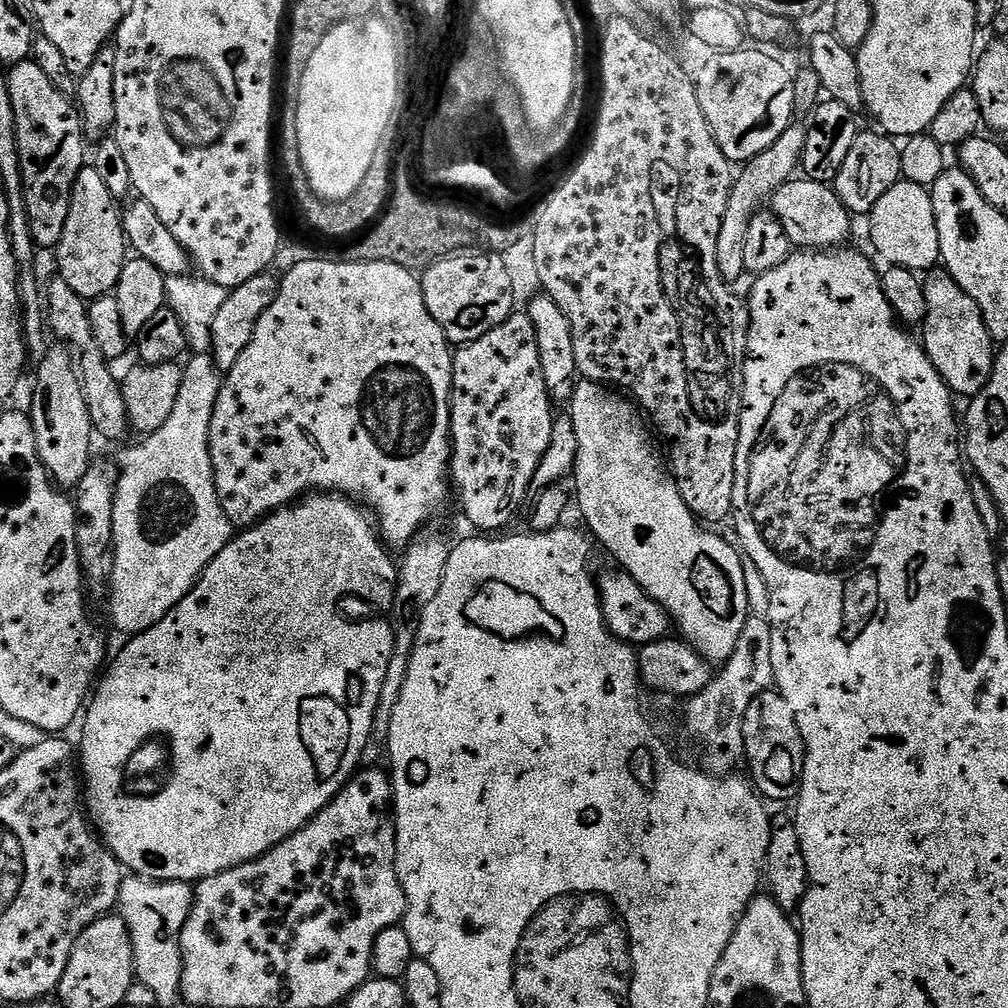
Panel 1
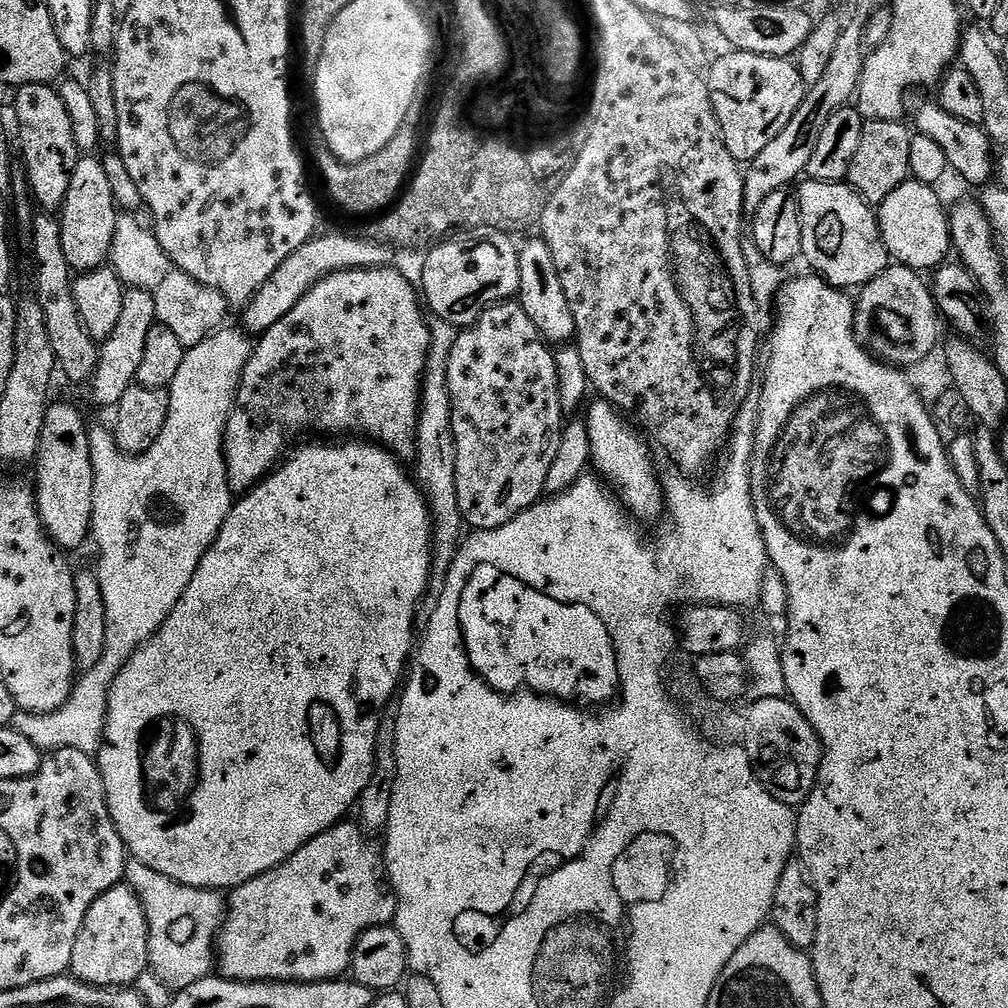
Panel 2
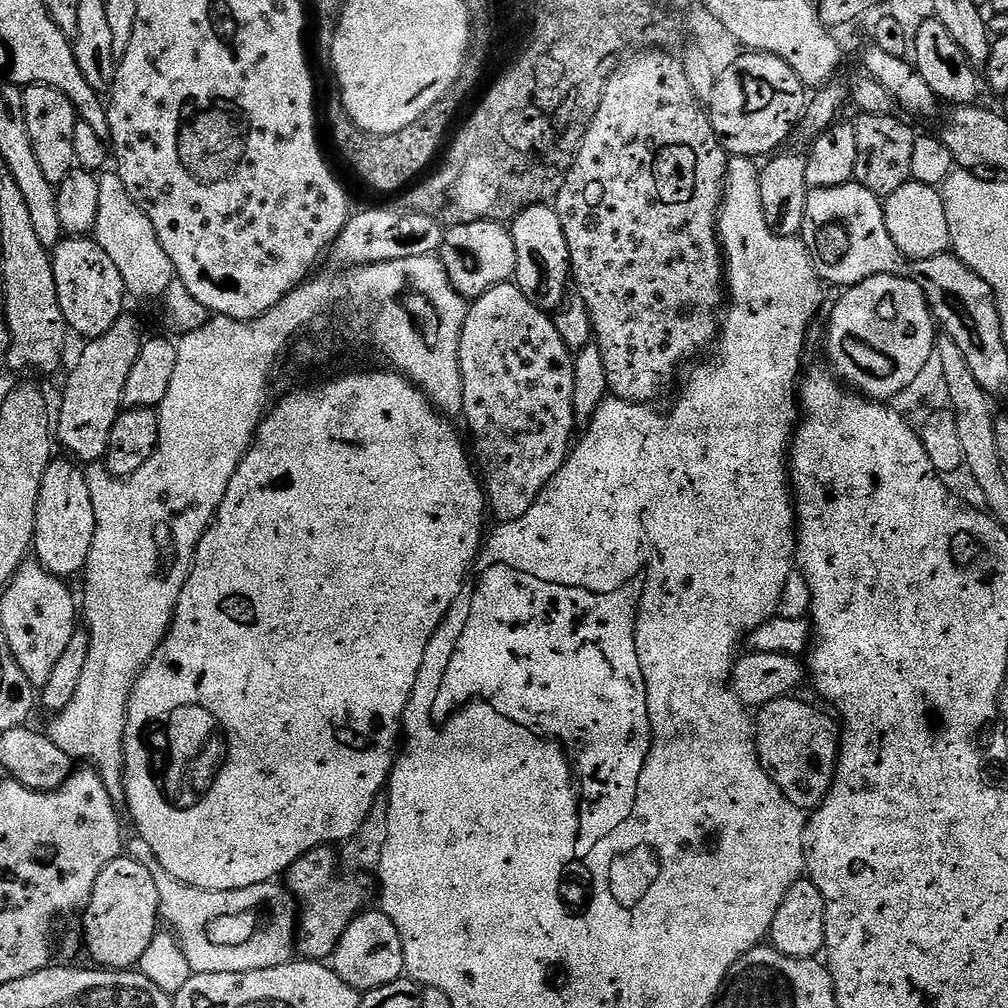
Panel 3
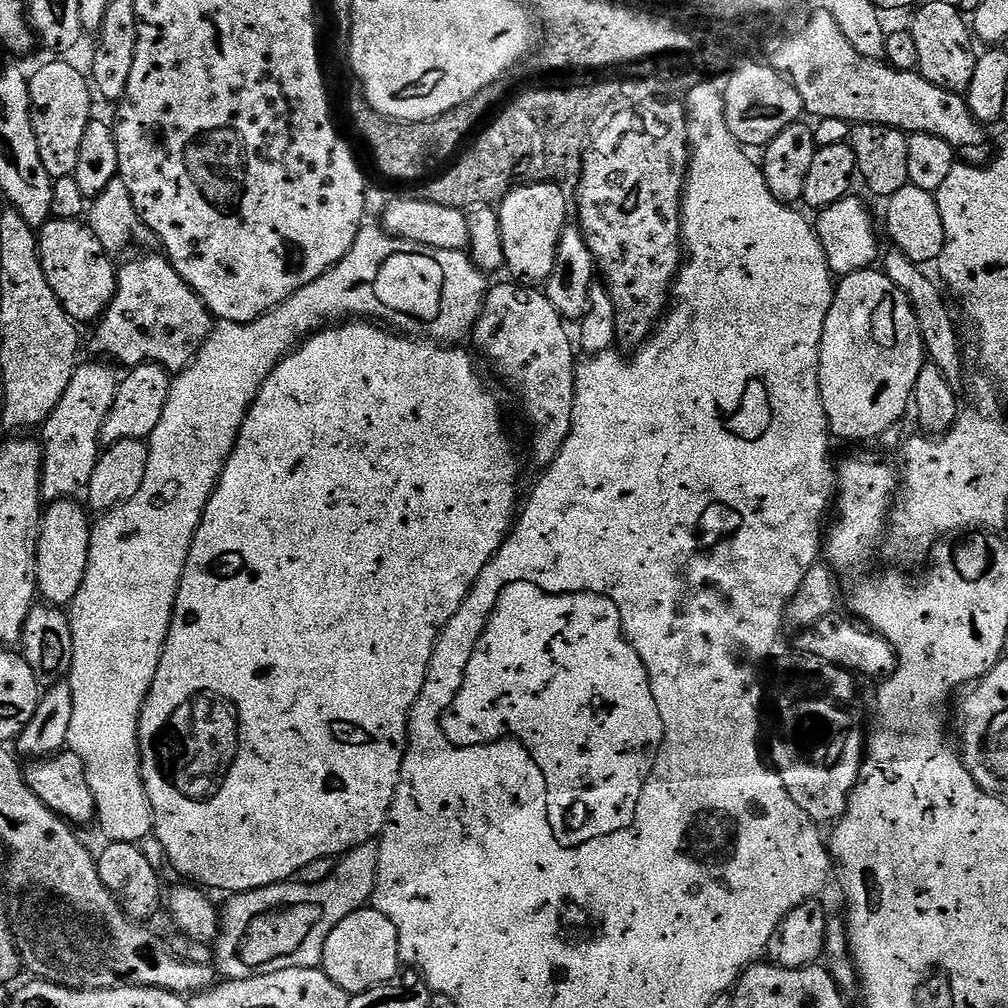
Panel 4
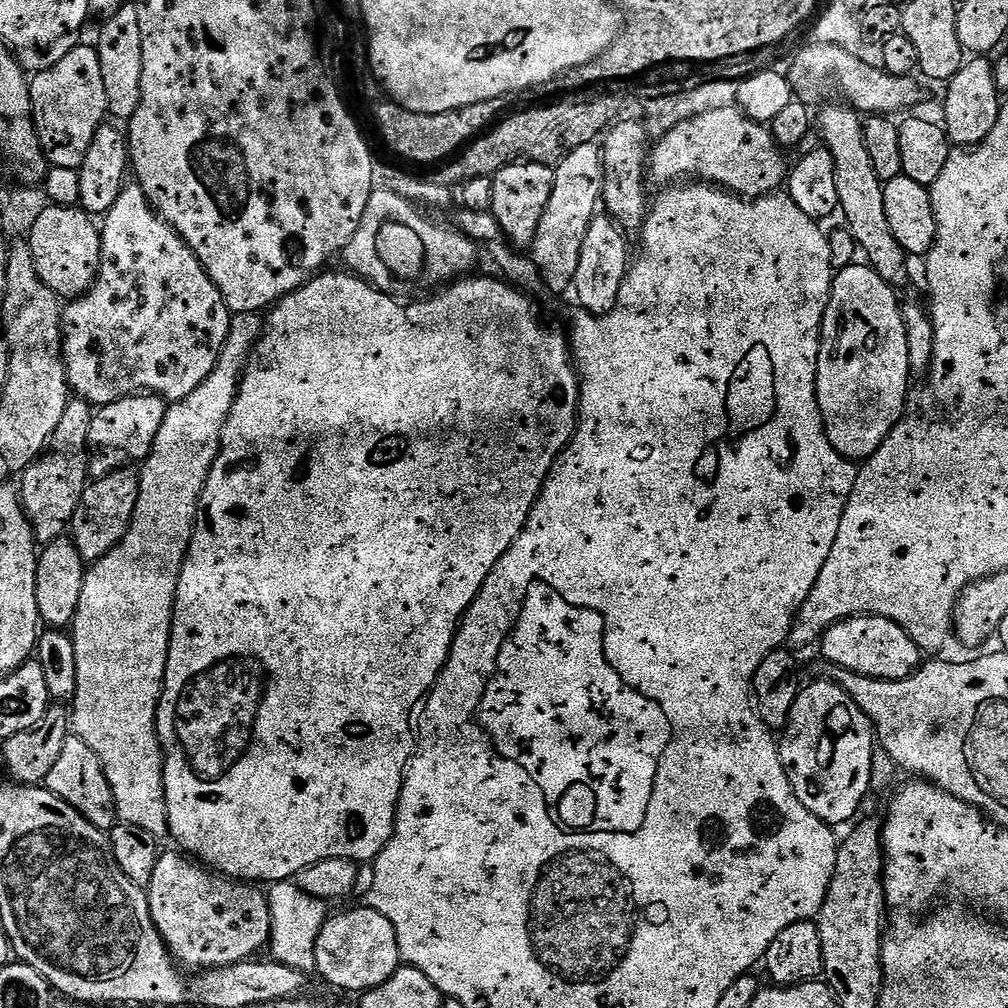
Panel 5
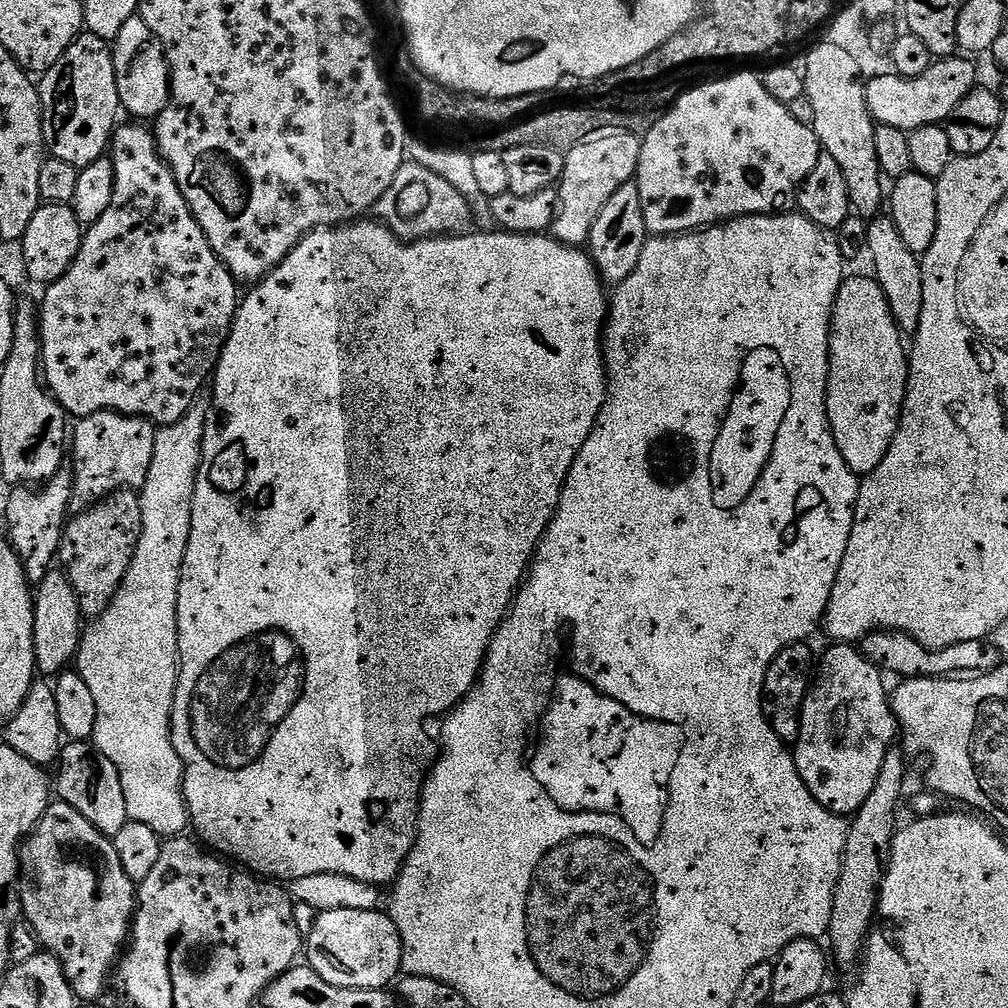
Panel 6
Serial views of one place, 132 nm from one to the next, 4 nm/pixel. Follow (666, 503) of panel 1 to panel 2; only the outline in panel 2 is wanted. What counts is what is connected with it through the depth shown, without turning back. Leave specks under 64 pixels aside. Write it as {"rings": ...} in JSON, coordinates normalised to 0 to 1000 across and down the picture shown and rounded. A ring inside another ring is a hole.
{"rings":[[[591,395],[591,398],[587,402],[585,401],[582,402],[584,405],[581,418],[587,443],[586,459],[589,464],[592,464],[590,467],[596,473],[603,472],[599,473],[602,479],[608,485],[613,486],[614,495],[628,513],[634,514],[636,517],[647,515],[650,517],[660,507],[661,501],[657,476],[654,471],[651,473],[647,452],[643,449],[642,442],[639,441],[640,434],[602,397]]]}

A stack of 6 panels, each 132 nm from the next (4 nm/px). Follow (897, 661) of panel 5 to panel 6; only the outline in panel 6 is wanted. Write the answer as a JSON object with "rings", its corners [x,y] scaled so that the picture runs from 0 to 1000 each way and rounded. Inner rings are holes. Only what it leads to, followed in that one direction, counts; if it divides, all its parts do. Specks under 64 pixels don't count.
{"rings":[[[884,625],[863,627],[856,634],[855,646],[862,657],[878,668],[884,669],[886,667],[889,673],[904,673],[907,671],[944,673],[949,669],[985,667],[994,658],[991,645],[980,635],[950,637],[950,641],[938,641],[938,643],[920,643],[897,627],[886,627]]]}

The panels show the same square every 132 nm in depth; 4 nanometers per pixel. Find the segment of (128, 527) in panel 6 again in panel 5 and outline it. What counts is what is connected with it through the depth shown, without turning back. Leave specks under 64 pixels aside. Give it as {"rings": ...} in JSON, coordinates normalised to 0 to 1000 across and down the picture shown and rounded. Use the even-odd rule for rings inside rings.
{"rings":[[[116,462],[104,472],[88,479],[83,488],[83,499],[77,506],[73,506],[73,514],[69,521],[71,541],[83,557],[97,557],[121,538],[137,502],[138,489],[139,470],[131,462]]]}

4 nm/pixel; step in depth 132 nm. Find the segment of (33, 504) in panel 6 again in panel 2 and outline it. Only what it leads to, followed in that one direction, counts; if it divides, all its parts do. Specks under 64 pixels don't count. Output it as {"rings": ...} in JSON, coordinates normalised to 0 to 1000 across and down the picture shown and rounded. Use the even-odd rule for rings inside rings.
{"rings":[[[128,285],[121,296],[121,313],[117,315],[117,323],[113,323],[109,335],[98,342],[99,354],[95,363],[95,372],[89,378],[93,400],[110,406],[121,395],[121,391],[125,391],[125,387],[129,387],[129,383],[135,380],[137,363],[141,360],[141,350],[145,348],[145,331],[149,331],[151,322],[156,320],[156,317],[152,291],[145,287]]]}

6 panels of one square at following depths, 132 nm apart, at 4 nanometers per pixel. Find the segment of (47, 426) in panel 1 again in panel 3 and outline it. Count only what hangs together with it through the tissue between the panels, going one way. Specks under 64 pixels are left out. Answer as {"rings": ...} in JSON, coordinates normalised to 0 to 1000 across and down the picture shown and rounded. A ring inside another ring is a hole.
{"rings":[[[53,455],[52,461],[46,466],[46,474],[42,474],[42,486],[38,490],[38,506],[36,507],[36,534],[34,552],[41,563],[52,571],[68,573],[82,568],[83,560],[87,557],[89,542],[93,538],[93,498],[89,498],[89,482],[85,482],[84,465],[70,455]]]}

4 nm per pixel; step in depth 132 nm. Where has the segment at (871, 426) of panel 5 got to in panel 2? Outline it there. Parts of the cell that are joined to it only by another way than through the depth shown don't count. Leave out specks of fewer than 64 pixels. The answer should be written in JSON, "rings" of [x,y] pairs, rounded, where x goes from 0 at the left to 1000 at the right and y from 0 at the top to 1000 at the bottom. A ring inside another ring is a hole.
{"rings":[[[883,264],[875,272],[852,287],[849,303],[849,335],[869,354],[870,357],[884,361],[894,367],[901,367],[905,361],[911,360],[915,355],[931,343],[929,337],[933,333],[934,314],[929,308],[929,297],[925,294],[924,285],[916,278],[914,271],[907,266],[896,264]]]}

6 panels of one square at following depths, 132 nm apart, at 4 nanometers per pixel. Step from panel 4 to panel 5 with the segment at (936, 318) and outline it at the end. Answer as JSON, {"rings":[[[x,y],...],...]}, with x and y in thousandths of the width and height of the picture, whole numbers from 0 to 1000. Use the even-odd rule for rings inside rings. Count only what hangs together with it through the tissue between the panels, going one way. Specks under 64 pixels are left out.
{"rings":[[[832,101],[821,104],[812,111],[812,131],[817,134],[816,142],[823,149],[831,177],[831,196],[833,210],[841,217],[841,226],[847,237],[853,241],[858,250],[860,261],[879,281],[894,284],[901,278],[901,261],[903,255],[891,244],[887,228],[883,228],[883,219],[879,216],[879,196],[877,195],[878,180],[871,177],[867,169],[865,154],[861,148],[861,139],[857,136],[857,119],[854,112],[840,102]]]}

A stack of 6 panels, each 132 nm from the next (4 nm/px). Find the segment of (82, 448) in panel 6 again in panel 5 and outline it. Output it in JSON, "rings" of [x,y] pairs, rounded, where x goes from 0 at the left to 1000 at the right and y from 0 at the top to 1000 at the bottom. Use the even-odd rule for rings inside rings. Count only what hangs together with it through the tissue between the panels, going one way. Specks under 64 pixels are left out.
{"rings":[[[139,389],[98,402],[91,410],[87,432],[88,469],[98,474],[124,458],[146,456],[153,435],[157,435],[157,427],[161,427],[161,415],[165,415],[166,410],[167,401],[154,389]]]}

